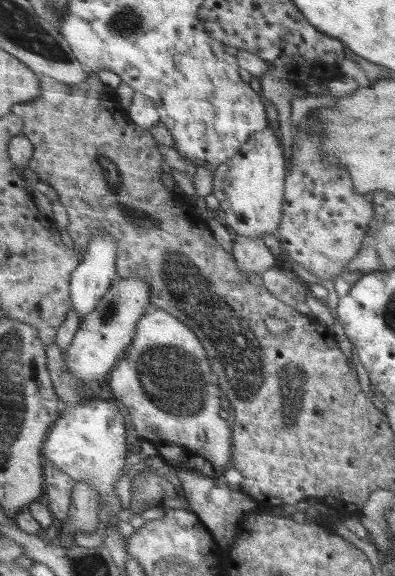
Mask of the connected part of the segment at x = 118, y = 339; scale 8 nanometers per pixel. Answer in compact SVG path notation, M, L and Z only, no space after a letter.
M118 275L113 279L94 311L81 322L72 346L66 350L66 354L63 354L64 363L79 384L88 388L90 382L105 382L105 375L111 372L115 361L118 361L131 346L136 324L148 312L149 303L151 303L150 288L144 280L121 278Z

